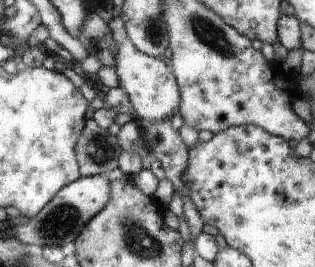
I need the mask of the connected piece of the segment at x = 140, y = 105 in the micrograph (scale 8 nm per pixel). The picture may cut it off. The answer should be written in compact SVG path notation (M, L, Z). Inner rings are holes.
M115 16L108 23L111 36L117 42L117 58L114 60L115 72L119 77L119 87L127 94L133 115L139 122L169 120L171 116L179 112L180 104L180 93L174 72L160 58L137 51L137 48L130 43L123 22L119 16Z

